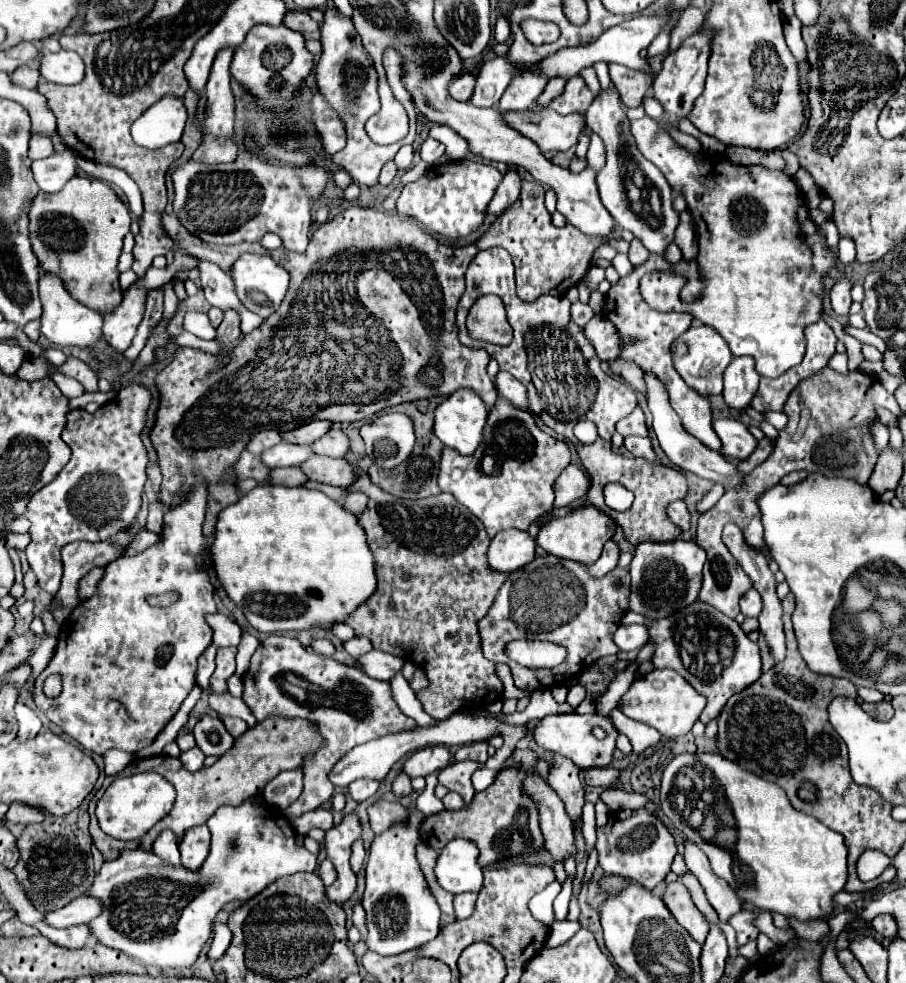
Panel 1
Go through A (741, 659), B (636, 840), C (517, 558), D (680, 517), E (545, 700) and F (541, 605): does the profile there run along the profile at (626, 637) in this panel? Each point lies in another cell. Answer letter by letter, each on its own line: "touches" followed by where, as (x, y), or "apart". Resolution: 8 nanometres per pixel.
A: touches (648, 632)
B: apart
C: apart
D: apart
E: apart
F: touches (612, 638)

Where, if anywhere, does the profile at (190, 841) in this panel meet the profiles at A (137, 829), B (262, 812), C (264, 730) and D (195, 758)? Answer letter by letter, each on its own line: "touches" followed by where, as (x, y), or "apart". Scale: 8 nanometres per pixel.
A: apart
B: touches (206, 856)
C: touches (191, 827)
D: apart

